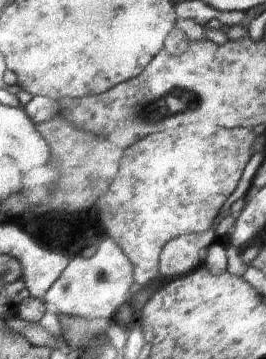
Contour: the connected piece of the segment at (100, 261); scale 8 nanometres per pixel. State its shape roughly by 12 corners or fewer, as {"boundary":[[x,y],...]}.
{"boundary":[[108,237],[77,255],[44,299],[60,316],[110,318],[132,262]]}

